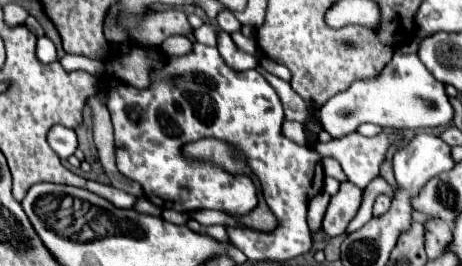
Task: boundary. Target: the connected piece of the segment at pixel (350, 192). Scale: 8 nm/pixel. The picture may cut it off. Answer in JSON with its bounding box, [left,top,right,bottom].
[322,181,362,237]

